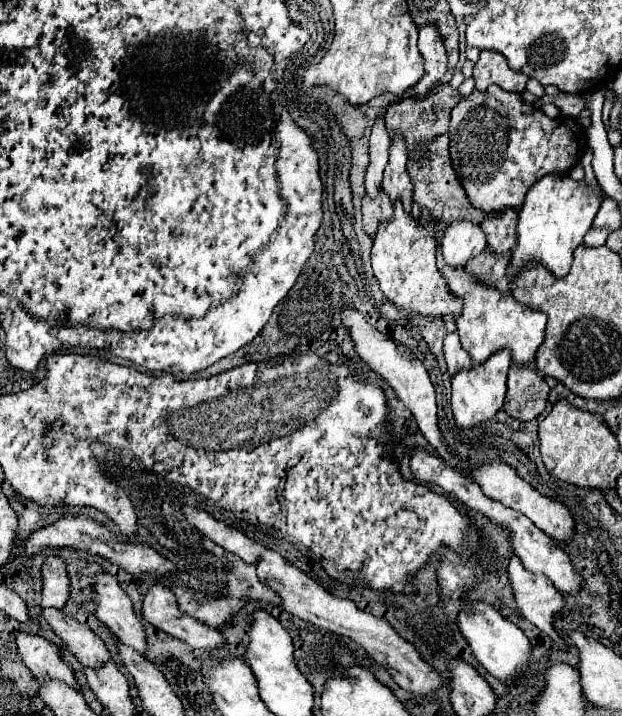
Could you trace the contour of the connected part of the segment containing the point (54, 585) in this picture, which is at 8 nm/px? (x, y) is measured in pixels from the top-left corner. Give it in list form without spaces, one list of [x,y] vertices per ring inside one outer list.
[[[53,555],[45,557],[45,563],[41,567],[41,577],[43,577],[41,607],[61,609],[69,597],[69,577],[63,559]]]

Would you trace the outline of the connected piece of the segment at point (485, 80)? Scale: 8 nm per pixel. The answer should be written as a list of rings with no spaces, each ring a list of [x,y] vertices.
[[[481,51],[481,57],[473,67],[473,79],[479,91],[485,91],[489,85],[499,85],[501,89],[511,93],[525,91],[525,85],[529,81],[525,73],[509,69],[505,57],[495,51]]]

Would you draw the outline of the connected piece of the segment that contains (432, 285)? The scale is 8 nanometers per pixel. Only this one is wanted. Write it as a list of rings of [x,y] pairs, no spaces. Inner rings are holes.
[[[397,201],[395,203],[395,213],[389,221],[381,223],[379,225],[379,231],[377,231],[377,237],[373,241],[373,249],[371,249],[371,265],[373,265],[373,273],[379,281],[379,287],[383,291],[383,295],[397,307],[397,309],[411,309],[413,313],[417,315],[423,315],[423,317],[445,317],[445,315],[451,315],[451,317],[459,317],[461,309],[463,309],[463,301],[459,297],[455,297],[447,285],[445,285],[445,279],[439,275],[437,267],[435,267],[435,251],[437,251],[437,235],[441,235],[445,231],[445,225],[441,223],[433,223],[429,221],[431,225],[429,227],[421,227],[413,217],[409,217],[401,203]]]

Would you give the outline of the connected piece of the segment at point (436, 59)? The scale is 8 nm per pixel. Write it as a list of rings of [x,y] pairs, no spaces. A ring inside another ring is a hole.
[[[425,27],[419,29],[419,41],[417,41],[419,53],[425,59],[425,75],[423,79],[415,85],[413,95],[415,97],[425,97],[429,93],[429,89],[441,81],[441,77],[447,73],[447,55],[445,55],[445,47],[443,41],[437,33],[435,27]]]

